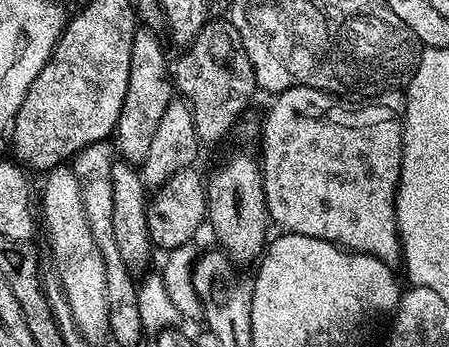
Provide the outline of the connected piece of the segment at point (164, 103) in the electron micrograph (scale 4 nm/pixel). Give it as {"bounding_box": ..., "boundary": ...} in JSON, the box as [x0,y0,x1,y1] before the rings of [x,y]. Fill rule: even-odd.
{"bounding_box":[113,28,173,164],"boundary":[[[147,28],[136,29],[133,36],[133,52],[129,56],[129,80],[127,81],[127,91],[125,92],[125,100],[121,108],[121,116],[119,123],[115,125],[113,131],[113,142],[117,147],[117,154],[124,162],[132,164],[141,164],[148,154],[149,148],[153,141],[153,135],[157,133],[157,123],[161,121],[161,116],[165,112],[165,108],[169,108],[173,97],[173,74],[169,69],[169,58],[163,55],[163,48],[158,40],[154,38],[152,31]]]}

